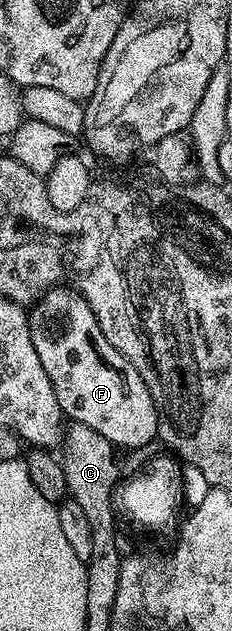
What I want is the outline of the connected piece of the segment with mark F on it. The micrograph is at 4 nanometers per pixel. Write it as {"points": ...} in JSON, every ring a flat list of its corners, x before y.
{"points":[[70,286,51,288,50,291,42,293,37,303,29,309,28,315,32,346,36,346,40,366,44,366,52,382,52,390,63,413,73,423,82,423,102,434,115,449,133,450,151,443,160,424,160,417,156,414,156,406,152,402,152,394,148,394,148,386,144,386,144,378,140,378,132,362,122,355,119,348,112,346,108,338,104,338,96,316,92,314,85,298]]}

